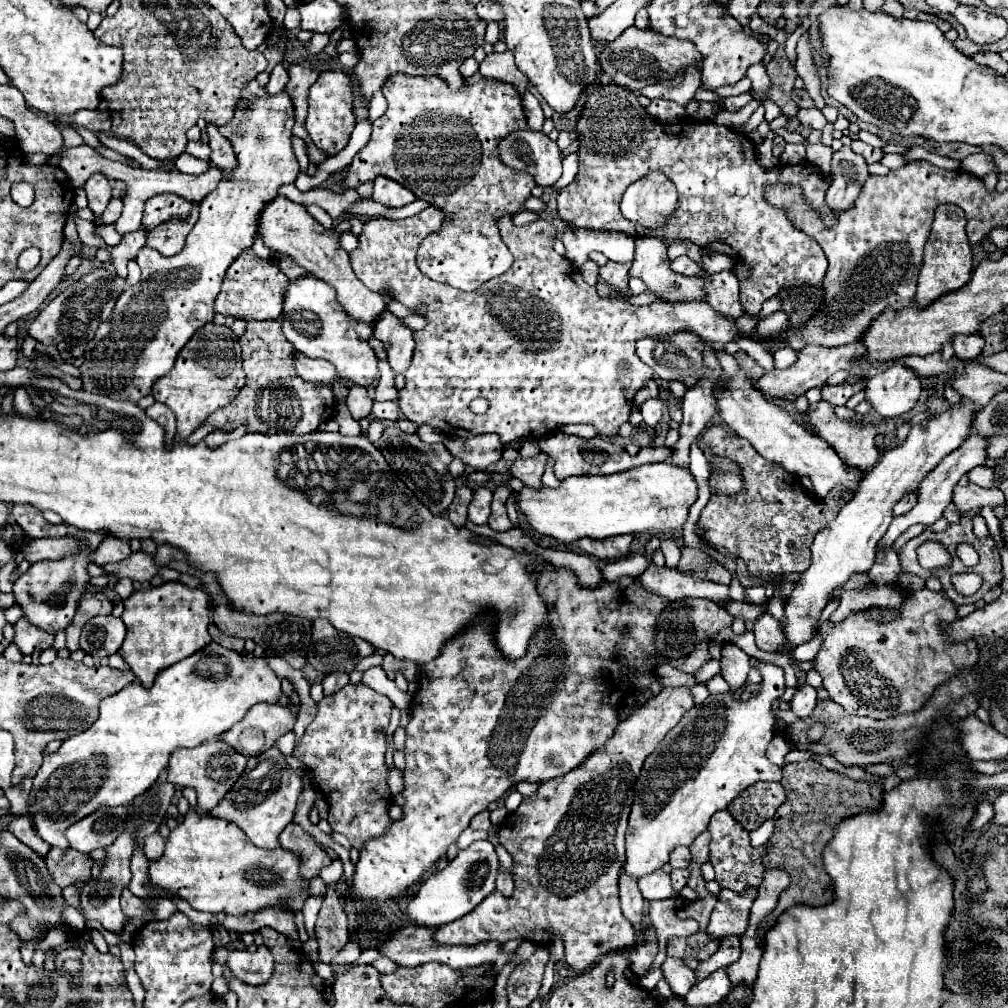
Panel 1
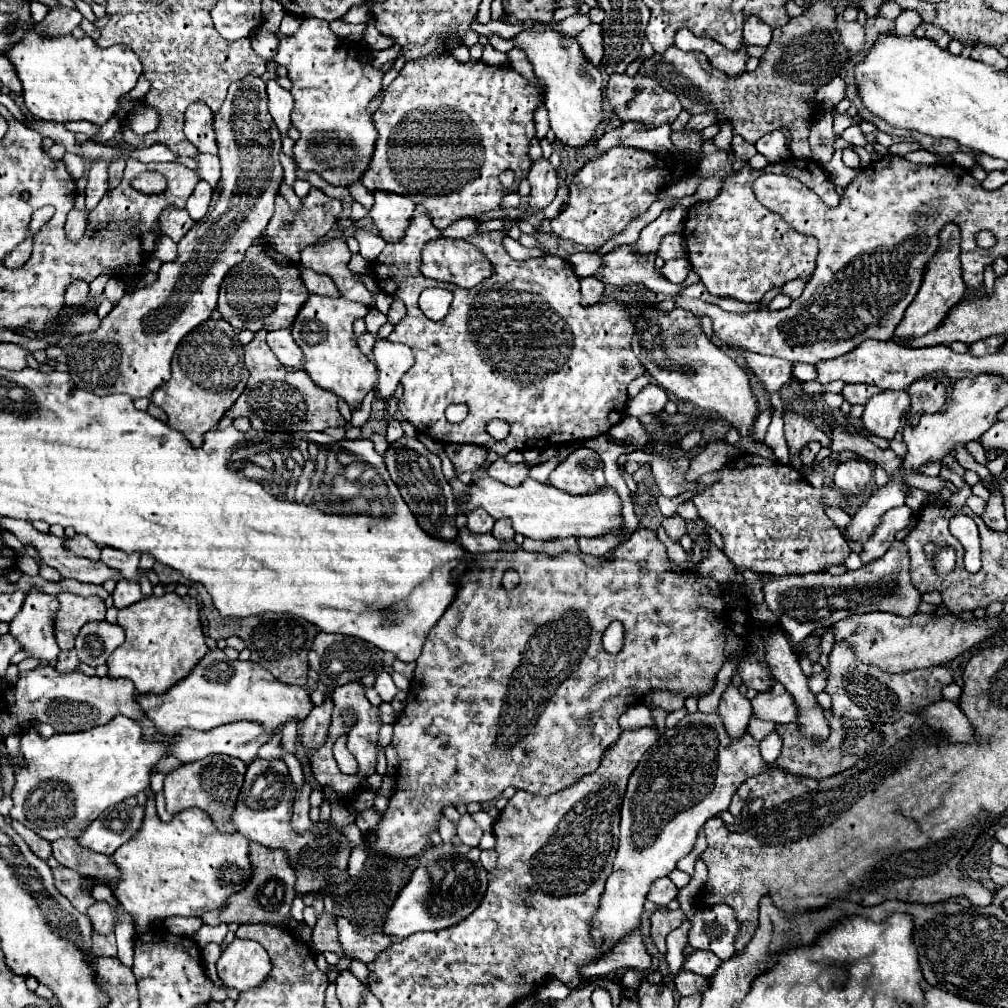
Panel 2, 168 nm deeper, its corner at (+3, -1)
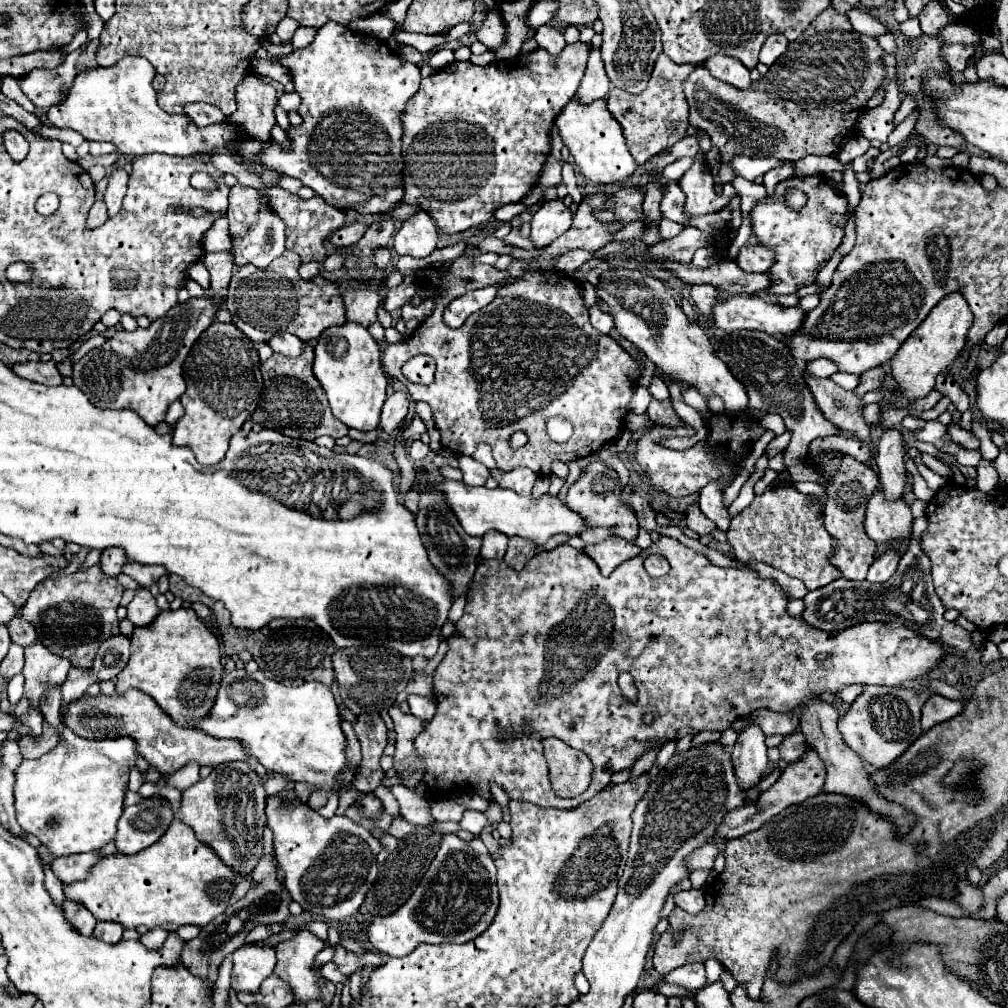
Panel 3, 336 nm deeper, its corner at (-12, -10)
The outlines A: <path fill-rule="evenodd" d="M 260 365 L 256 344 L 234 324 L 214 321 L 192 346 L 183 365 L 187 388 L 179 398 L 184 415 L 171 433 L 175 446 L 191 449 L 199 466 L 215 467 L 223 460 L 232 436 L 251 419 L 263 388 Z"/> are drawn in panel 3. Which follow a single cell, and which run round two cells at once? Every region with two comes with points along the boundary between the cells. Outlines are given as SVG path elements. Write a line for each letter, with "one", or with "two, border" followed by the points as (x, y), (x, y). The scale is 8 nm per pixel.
A: one

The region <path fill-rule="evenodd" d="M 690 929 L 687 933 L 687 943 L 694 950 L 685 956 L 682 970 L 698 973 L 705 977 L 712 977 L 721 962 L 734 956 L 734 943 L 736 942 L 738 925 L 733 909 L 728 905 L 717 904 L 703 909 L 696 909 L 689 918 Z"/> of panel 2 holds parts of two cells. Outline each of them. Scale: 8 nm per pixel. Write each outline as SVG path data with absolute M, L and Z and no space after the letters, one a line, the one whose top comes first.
M728 905L697 908L689 921L690 929L686 937L688 946L694 950L710 951L721 962L734 956L734 943L740 926L733 909Z
M693 950L685 956L682 970L698 973L705 977L712 977L717 967L721 965L721 959L707 950Z

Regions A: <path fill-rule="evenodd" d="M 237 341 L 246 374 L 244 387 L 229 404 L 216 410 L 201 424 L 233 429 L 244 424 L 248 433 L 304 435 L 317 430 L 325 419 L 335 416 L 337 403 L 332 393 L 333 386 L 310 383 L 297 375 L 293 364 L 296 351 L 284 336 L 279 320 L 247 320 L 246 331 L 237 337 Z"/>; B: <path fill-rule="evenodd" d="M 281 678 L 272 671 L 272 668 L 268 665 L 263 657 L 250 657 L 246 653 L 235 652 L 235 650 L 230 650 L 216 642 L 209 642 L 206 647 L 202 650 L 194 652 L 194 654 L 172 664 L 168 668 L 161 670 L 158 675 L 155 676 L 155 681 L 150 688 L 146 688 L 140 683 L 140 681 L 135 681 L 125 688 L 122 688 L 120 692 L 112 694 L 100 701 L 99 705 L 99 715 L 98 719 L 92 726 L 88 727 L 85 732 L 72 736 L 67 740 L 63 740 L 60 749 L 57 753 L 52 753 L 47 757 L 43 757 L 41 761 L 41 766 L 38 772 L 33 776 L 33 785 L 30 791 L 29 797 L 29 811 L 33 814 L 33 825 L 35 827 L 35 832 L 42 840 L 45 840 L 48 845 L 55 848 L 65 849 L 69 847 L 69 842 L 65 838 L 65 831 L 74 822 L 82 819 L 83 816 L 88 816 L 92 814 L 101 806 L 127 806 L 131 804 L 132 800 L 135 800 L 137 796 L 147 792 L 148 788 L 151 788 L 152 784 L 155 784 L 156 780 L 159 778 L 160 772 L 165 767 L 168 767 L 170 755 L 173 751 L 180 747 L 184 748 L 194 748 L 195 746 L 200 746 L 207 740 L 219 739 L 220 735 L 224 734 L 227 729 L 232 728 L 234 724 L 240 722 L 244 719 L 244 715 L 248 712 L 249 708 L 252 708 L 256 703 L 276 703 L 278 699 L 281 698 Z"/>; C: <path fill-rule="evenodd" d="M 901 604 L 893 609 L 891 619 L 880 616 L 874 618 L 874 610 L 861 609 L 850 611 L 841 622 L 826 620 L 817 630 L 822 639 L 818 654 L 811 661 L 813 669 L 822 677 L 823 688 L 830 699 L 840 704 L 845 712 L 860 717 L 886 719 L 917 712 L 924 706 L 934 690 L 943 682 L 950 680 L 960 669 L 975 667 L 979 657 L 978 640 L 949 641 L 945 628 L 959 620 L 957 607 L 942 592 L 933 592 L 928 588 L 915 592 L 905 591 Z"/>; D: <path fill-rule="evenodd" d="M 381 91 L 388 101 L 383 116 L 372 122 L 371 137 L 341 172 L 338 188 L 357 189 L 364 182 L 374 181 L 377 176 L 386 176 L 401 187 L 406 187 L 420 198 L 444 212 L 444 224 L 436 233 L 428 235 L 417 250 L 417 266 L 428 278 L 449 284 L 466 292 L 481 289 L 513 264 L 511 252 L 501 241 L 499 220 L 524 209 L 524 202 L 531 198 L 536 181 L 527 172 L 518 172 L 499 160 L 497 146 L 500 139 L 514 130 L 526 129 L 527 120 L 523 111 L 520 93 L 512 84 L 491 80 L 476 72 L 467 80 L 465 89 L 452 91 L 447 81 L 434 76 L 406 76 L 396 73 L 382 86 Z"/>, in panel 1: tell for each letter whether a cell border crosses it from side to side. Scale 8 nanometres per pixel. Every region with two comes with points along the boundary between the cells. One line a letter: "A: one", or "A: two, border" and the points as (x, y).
A: one
B: one
C: one
D: one

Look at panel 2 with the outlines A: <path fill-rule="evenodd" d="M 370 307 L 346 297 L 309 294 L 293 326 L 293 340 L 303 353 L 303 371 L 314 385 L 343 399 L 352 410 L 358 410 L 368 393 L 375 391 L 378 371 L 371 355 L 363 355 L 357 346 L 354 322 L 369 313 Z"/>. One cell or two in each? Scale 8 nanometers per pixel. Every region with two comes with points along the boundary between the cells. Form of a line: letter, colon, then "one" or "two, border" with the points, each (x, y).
A: one

